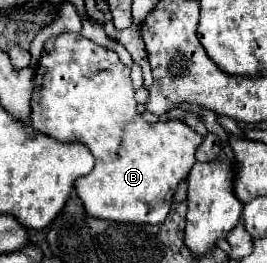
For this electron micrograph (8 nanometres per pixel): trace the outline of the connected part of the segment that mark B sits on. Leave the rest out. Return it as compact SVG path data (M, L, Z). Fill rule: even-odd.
M76 33L58 35L44 45L44 53L34 71L34 93L32 93L32 115L30 115L32 127L50 137L58 137L58 141L78 139L92 151L92 155L96 157L94 169L88 175L76 179L74 183L78 197L82 199L86 211L92 217L120 221L120 223L126 221L126 223L158 225L166 219L170 211L178 183L182 183L188 177L190 169L196 163L196 149L202 143L202 135L182 121L146 123L142 117L136 115L138 111L136 111L130 69L120 63L114 51L94 45L90 39L84 39L82 35ZM100 71L108 71L108 75L100 79Z

